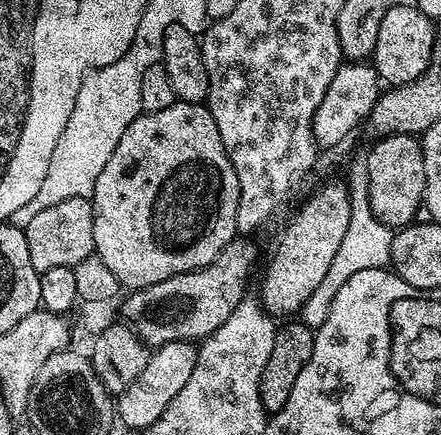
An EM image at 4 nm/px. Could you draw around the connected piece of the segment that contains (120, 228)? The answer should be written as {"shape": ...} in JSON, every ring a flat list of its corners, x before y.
{"shape":[[177,100,169,108,161,108,161,112,140,113,125,128,125,136,117,140,109,164,97,176,93,195,95,253,117,276,120,287,131,292,178,274,204,270,230,242,236,241,238,199,237,172,229,164,221,132,217,132,206,105]]}

